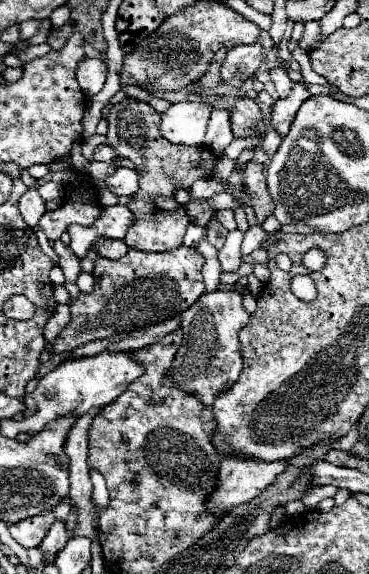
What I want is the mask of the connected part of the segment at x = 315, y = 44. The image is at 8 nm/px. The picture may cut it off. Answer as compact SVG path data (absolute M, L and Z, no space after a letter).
M307 22L307 24L305 24L303 38L299 40L299 46L301 46L303 50L311 52L311 50L317 50L323 40L325 40L325 38L323 38L323 34L321 34L319 22Z

